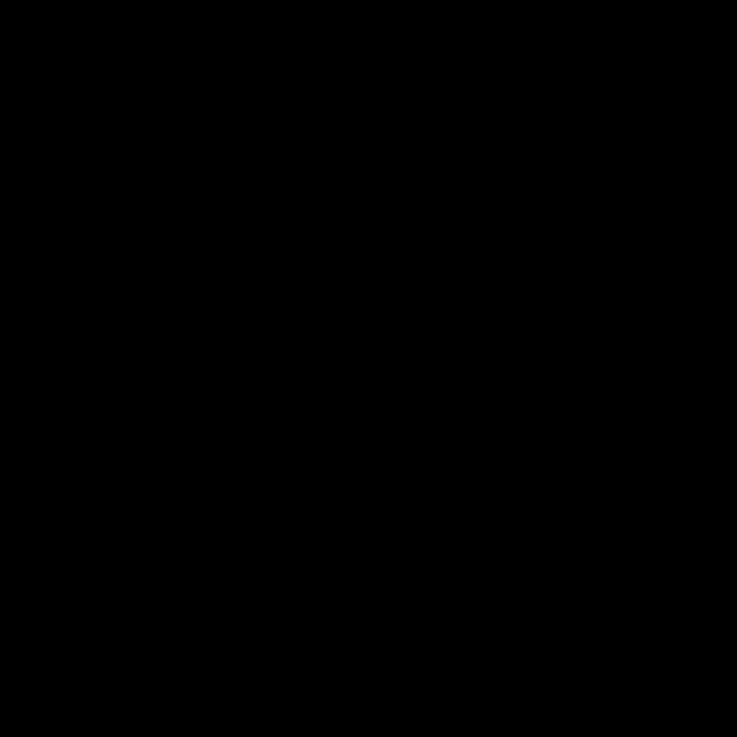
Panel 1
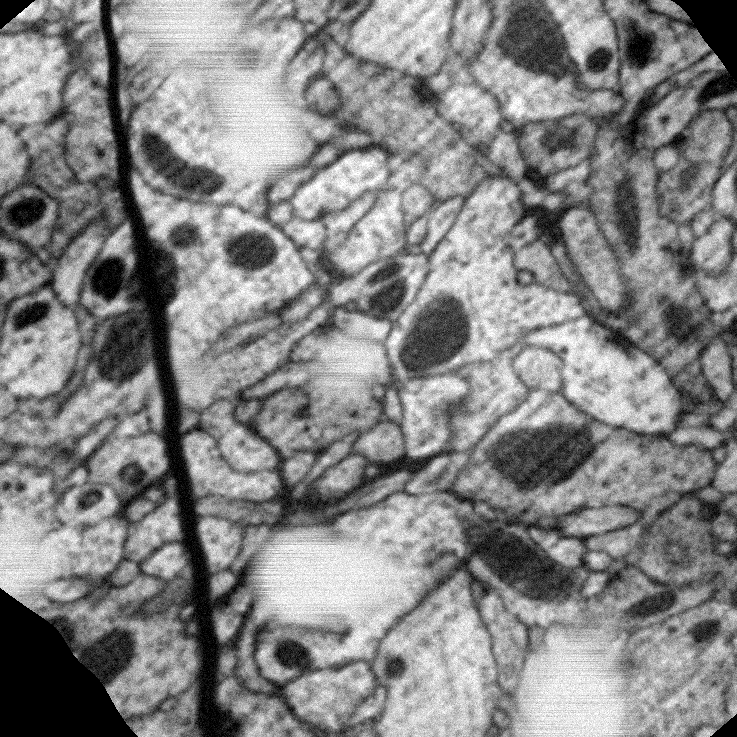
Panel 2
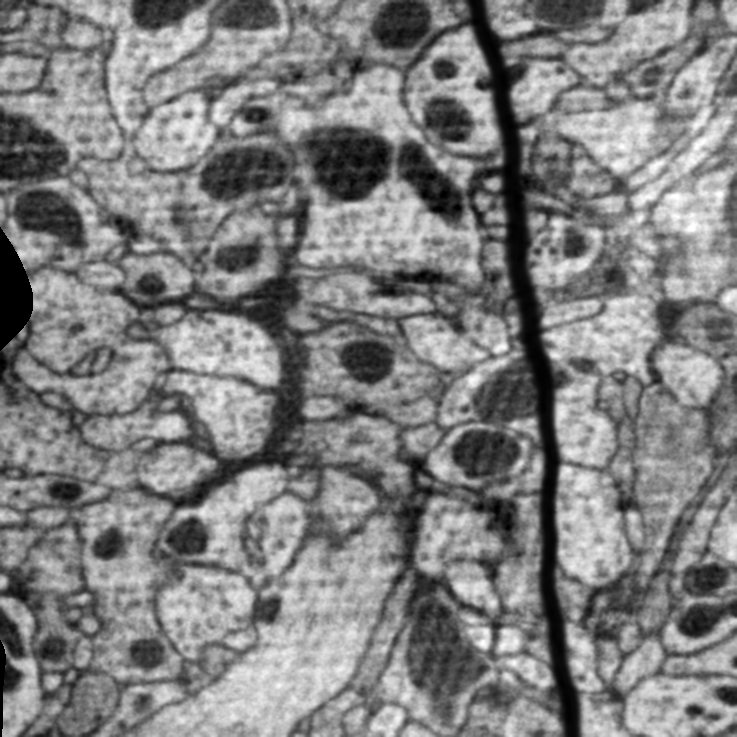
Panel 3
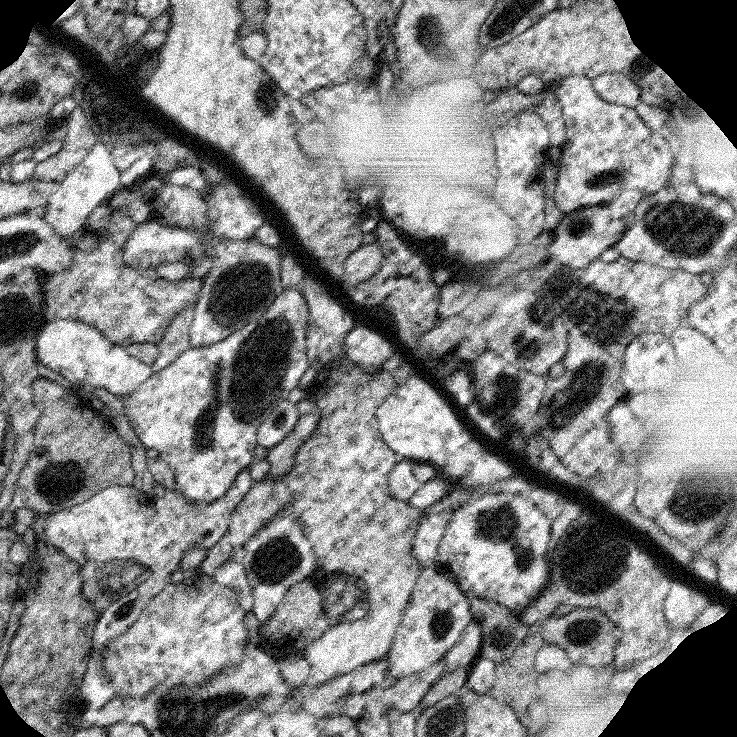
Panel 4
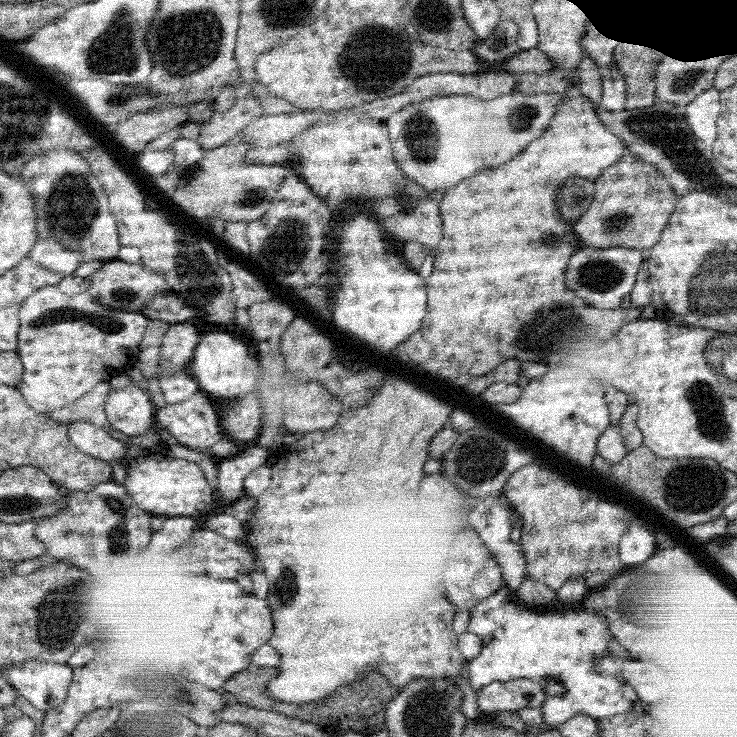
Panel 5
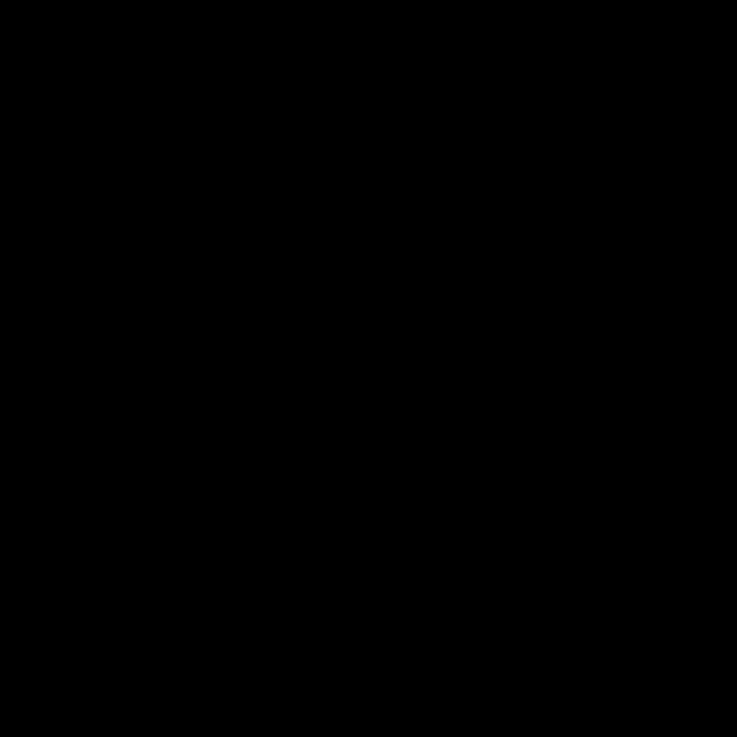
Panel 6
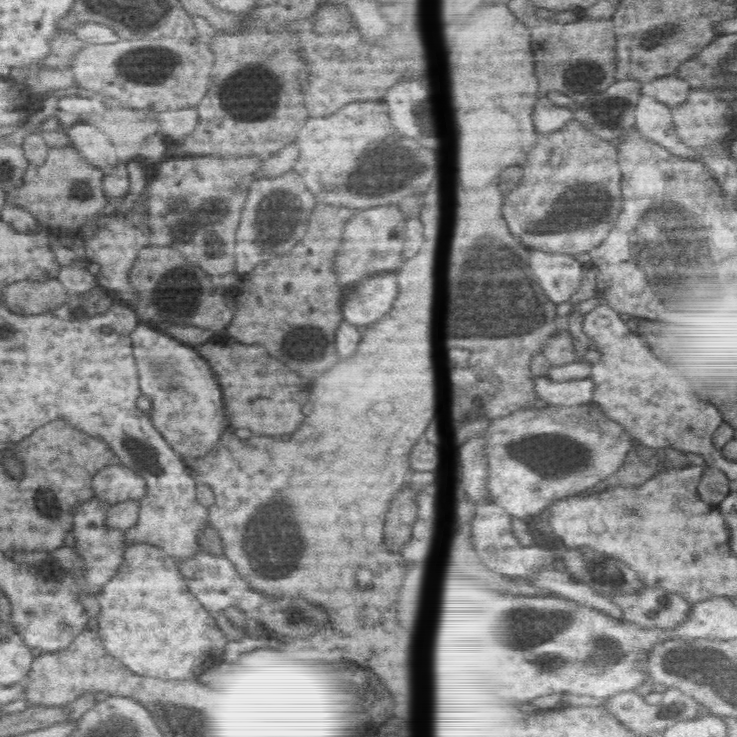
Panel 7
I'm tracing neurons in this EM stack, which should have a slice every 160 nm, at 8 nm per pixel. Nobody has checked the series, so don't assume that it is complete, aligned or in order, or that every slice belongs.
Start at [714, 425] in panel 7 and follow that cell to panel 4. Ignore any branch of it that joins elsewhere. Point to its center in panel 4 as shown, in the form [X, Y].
[118, 523]

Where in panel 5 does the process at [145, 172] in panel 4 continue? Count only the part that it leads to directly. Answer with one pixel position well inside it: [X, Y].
[564, 643]

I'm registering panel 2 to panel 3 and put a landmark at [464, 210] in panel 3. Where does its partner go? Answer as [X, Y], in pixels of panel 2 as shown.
[264, 242]

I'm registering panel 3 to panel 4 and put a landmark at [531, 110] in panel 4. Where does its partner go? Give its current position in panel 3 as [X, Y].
[93, 411]

